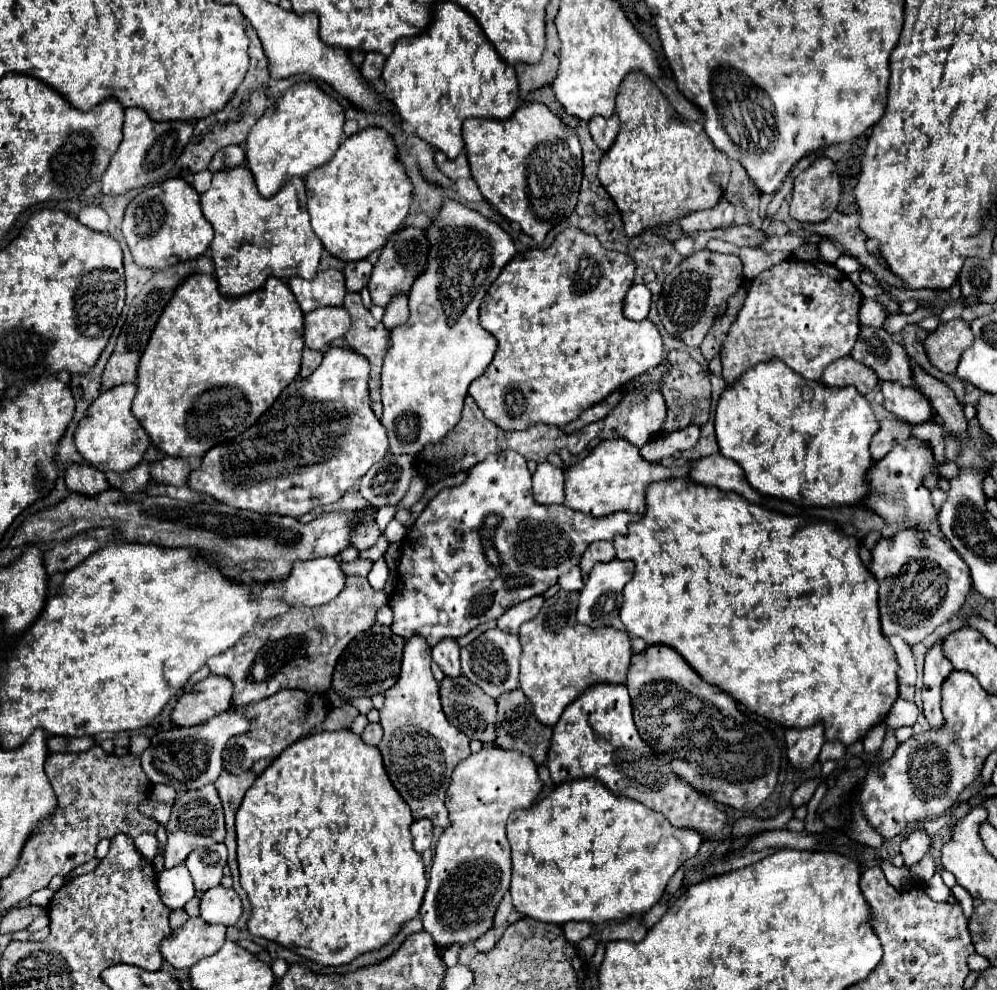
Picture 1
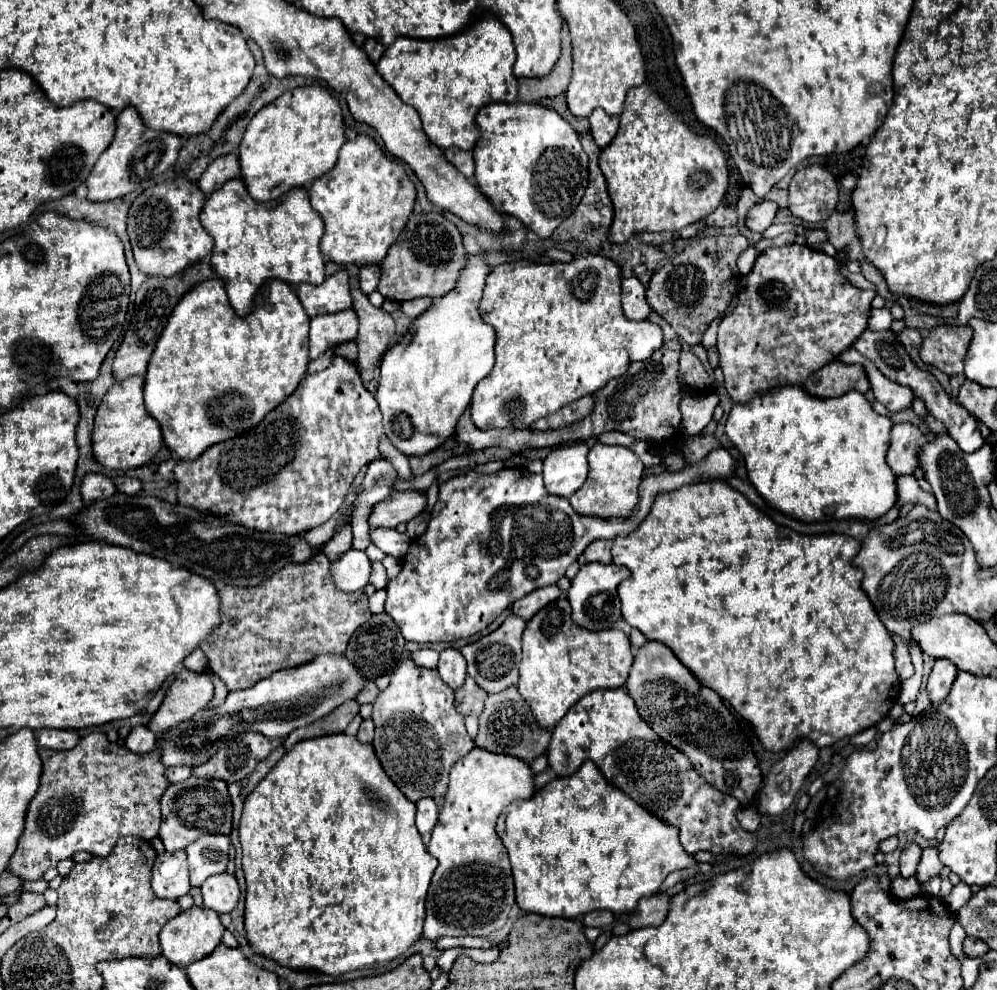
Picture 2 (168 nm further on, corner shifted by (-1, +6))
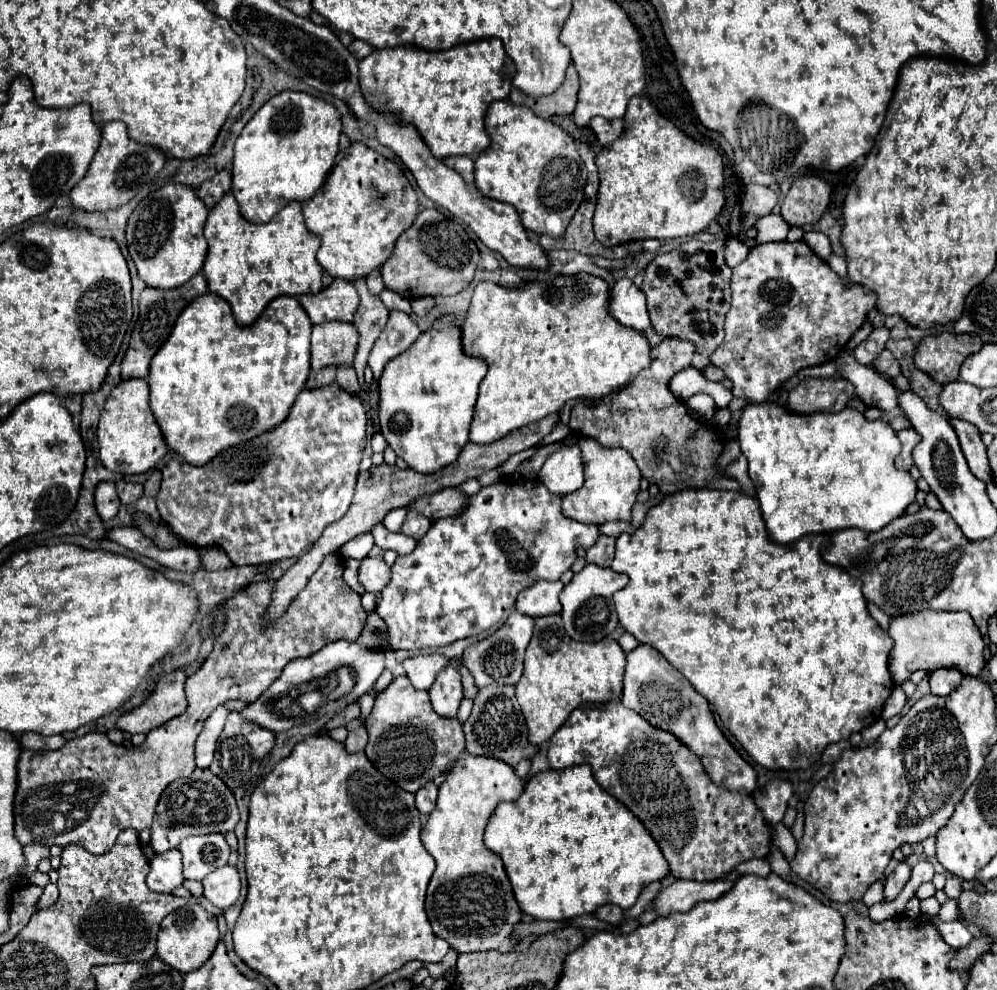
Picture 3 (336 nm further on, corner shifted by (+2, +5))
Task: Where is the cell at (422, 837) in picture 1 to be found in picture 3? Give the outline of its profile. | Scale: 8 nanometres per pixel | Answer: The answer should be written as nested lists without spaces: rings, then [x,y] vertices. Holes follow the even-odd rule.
[[[427,783],[415,795],[415,805],[417,805],[419,813],[423,813],[423,815],[429,815],[433,811],[435,801],[437,801],[437,785],[435,783]]]

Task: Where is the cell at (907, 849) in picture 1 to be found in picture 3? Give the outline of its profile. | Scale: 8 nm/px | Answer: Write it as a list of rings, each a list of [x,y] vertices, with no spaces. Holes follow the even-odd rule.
[[[903,859],[897,869],[885,877],[885,893],[883,893],[883,899],[895,899],[899,895],[899,891],[905,887],[905,883],[909,881],[911,877],[911,867],[907,865],[907,861]]]

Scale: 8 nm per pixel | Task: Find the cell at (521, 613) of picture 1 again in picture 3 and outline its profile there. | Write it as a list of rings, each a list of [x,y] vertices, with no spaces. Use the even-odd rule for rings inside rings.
[[[539,581],[533,587],[527,587],[521,591],[517,597],[517,611],[529,615],[529,617],[543,617],[543,615],[553,615],[561,611],[559,603],[559,593],[563,591],[561,581]]]

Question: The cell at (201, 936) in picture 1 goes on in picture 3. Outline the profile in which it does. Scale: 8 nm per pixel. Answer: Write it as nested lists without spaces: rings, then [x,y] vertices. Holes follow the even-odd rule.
[[[191,899],[191,901],[187,901],[187,905],[173,911],[173,915],[169,915],[161,923],[161,931],[157,937],[157,957],[163,963],[175,967],[177,971],[189,973],[189,971],[199,969],[209,959],[217,941],[219,941],[217,919],[213,915],[209,915],[195,899]]]

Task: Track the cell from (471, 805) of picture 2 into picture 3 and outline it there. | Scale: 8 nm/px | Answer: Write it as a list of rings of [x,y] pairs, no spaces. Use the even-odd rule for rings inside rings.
[[[463,753],[453,769],[445,775],[441,787],[439,787],[439,799],[437,807],[429,815],[429,821],[425,829],[421,831],[421,841],[429,855],[433,855],[437,869],[429,881],[427,887],[427,899],[425,899],[425,911],[429,917],[429,923],[433,927],[433,933],[437,937],[443,937],[449,941],[457,953],[471,953],[471,951],[509,951],[517,941],[509,939],[513,925],[521,919],[521,909],[515,901],[515,895],[511,891],[511,883],[507,879],[503,861],[499,855],[489,851],[483,841],[483,833],[487,827],[487,819],[493,815],[495,807],[503,801],[515,801],[523,791],[523,781],[515,775],[515,769],[507,763],[501,763],[499,759],[481,759],[469,753]]]

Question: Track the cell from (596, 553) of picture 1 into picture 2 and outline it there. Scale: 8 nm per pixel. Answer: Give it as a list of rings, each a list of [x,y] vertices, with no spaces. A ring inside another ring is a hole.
[[[596,540],[596,542],[592,542],[592,544],[584,550],[584,556],[586,556],[588,562],[612,564],[610,548],[612,548],[612,540]]]

